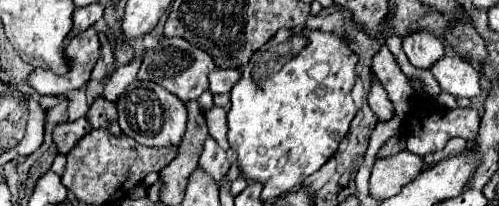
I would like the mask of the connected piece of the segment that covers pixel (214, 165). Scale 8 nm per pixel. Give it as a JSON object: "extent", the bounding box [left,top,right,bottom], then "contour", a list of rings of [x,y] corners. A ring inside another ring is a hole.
{"extent":[200,136,230,182],"contour":[[[208,136],[206,142],[204,142],[204,152],[200,156],[200,166],[214,176],[216,182],[220,182],[220,178],[228,172],[230,168],[230,162],[226,158],[226,150],[220,150],[220,144]]]}

